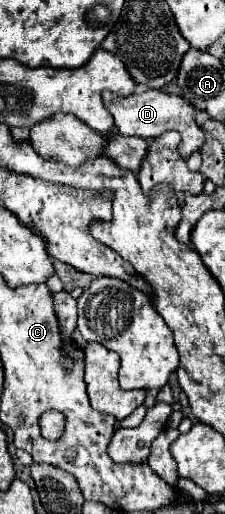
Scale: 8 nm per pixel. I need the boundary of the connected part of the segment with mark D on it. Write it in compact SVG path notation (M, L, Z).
M145 90L141 94L131 94L127 98L119 98L111 92L103 92L105 108L113 114L115 126L123 136L141 136L141 138L157 138L163 132L177 130L181 134L179 154L181 158L189 158L193 152L199 152L205 144L203 128L195 122L195 108L185 102L177 94L167 94L163 90Z

